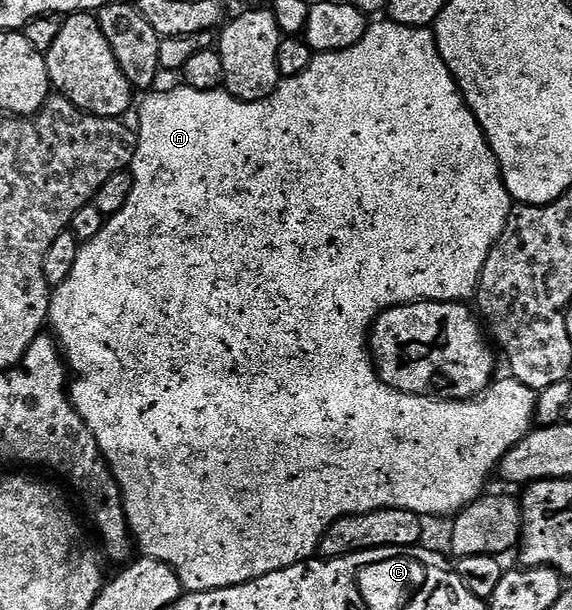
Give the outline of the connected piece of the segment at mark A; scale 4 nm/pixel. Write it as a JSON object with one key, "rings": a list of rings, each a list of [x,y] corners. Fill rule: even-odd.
{"rings":[[[392,20],[384,21],[374,21],[363,36],[363,40],[359,40],[359,44],[343,52],[314,53],[307,72],[301,72],[294,78],[284,79],[270,98],[264,98],[258,102],[240,102],[224,89],[196,90],[184,84],[178,84],[174,90],[157,88],[148,96],[142,97],[145,99],[142,102],[140,99],[139,102],[141,130],[139,126],[137,151],[131,167],[133,176],[131,196],[127,204],[123,204],[121,211],[106,221],[103,232],[99,232],[95,240],[82,245],[79,260],[75,260],[75,268],[71,268],[71,276],[67,276],[67,280],[63,280],[63,284],[52,291],[49,299],[48,325],[51,330],[53,326],[52,333],[63,351],[63,357],[73,377],[69,386],[69,399],[73,401],[74,408],[91,428],[101,449],[101,455],[105,457],[105,463],[108,464],[114,480],[119,484],[123,496],[123,508],[129,521],[129,533],[133,536],[136,549],[146,558],[163,560],[163,564],[171,564],[171,568],[179,576],[182,587],[186,591],[198,594],[208,590],[231,588],[267,576],[271,572],[291,568],[300,562],[308,562],[318,553],[321,537],[327,532],[327,528],[331,528],[331,524],[335,524],[335,520],[343,516],[387,508],[403,508],[422,516],[456,515],[482,497],[489,473],[492,470],[494,473],[500,467],[503,456],[507,456],[507,452],[511,452],[511,448],[515,448],[515,444],[519,444],[519,440],[526,438],[530,430],[534,429],[537,417],[537,391],[527,388],[527,384],[519,384],[511,376],[505,376],[502,382],[494,381],[482,394],[478,394],[475,400],[442,400],[399,392],[383,384],[377,374],[377,369],[373,366],[373,358],[369,354],[369,331],[373,329],[373,322],[384,310],[390,310],[393,306],[405,306],[408,302],[468,303],[476,295],[477,282],[481,279],[483,264],[487,264],[487,256],[491,248],[495,248],[509,219],[509,211],[515,205],[513,199],[509,197],[501,175],[501,166],[497,163],[497,157],[493,149],[489,147],[488,140],[485,139],[479,120],[475,120],[443,56],[439,56],[436,33],[423,26],[404,26]]]}

